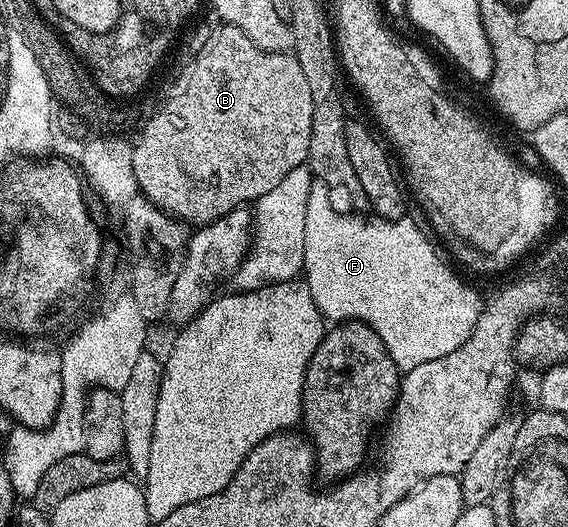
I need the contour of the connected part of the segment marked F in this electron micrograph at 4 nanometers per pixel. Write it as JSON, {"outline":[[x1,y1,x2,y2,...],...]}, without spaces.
{"outline":[[315,181,306,206,304,265,301,272,324,320,358,321,372,327,381,337,387,354,400,369,410,369,453,353,469,337,477,321,481,310,478,293,466,287,439,260,434,245,427,240,426,233,418,227,416,220,371,217,366,223,362,214,342,215,331,204,331,199,333,195,329,188]]}

